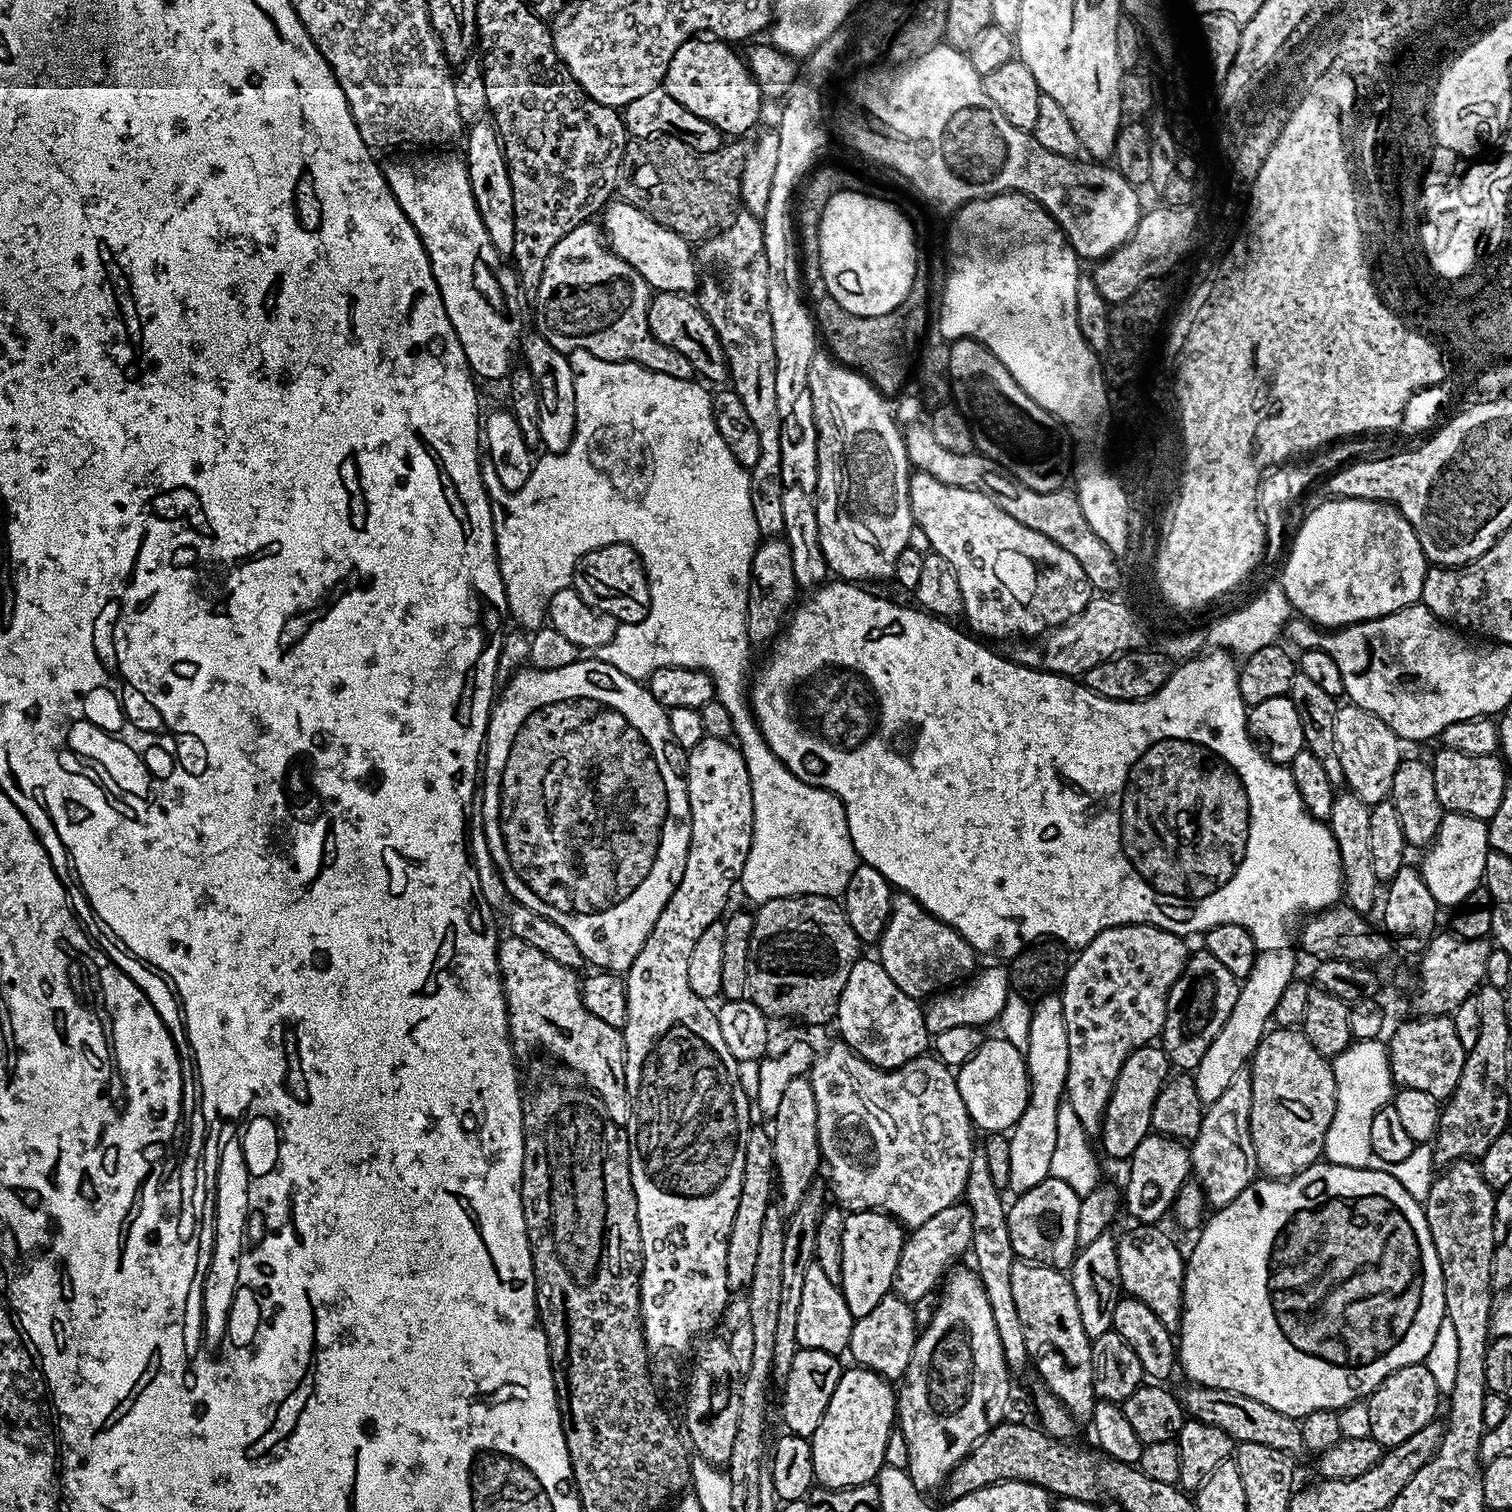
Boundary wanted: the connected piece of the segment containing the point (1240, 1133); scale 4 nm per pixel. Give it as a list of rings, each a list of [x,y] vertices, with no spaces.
[[[1247,1067],[1238,1070],[1230,1078],[1230,1086],[1222,1090],[1222,1095],[1207,1105],[1202,1118],[1202,1126],[1196,1139],[1191,1141],[1191,1175],[1204,1192],[1204,1199],[1213,1209],[1224,1208],[1246,1186],[1257,1179],[1256,1155],[1254,1142],[1250,1138],[1250,1102],[1252,1101],[1252,1074]]]

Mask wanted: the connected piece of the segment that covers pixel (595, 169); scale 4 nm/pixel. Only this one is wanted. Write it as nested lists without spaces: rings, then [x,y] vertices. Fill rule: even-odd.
[[[532,60],[532,62],[526,62],[526,64],[522,64],[522,78],[520,80],[514,80],[510,86],[514,88],[512,90],[512,94],[510,96],[486,96],[483,103],[486,107],[489,108],[490,111],[493,112],[493,116],[490,116],[491,123],[496,125],[496,133],[500,136],[500,145],[502,146],[502,150],[504,151],[504,161],[506,162],[506,166],[508,167],[508,177],[510,178],[510,190],[514,190],[514,250],[512,251],[510,257],[510,263],[513,268],[516,270],[516,276],[520,280],[520,287],[523,289],[525,293],[532,294],[535,293],[536,288],[540,284],[540,279],[542,278],[542,270],[546,270],[546,258],[550,258],[550,250],[554,250],[554,246],[558,246],[558,242],[562,242],[562,238],[566,238],[566,234],[570,234],[570,230],[574,230],[580,224],[589,223],[593,219],[592,215],[599,213],[601,209],[605,207],[613,199],[614,193],[612,191],[617,191],[618,181],[622,176],[622,165],[624,163],[624,148],[628,145],[628,141],[630,139],[628,134],[628,129],[624,126],[624,118],[623,115],[615,108],[607,108],[606,106],[602,106],[598,102],[594,102],[589,98],[588,95],[585,94],[582,89],[580,89],[580,83],[575,80],[572,75],[567,70],[561,71],[561,76],[555,76],[556,72],[553,71],[553,68],[548,65],[548,62],[544,62],[544,60]]]

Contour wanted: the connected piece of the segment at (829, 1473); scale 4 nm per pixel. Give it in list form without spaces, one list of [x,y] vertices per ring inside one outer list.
[[[851,1367],[841,1371],[830,1406],[826,1406],[822,1423],[810,1438],[814,1480],[826,1488],[853,1488],[873,1483],[885,1467],[887,1438],[898,1420],[898,1396],[893,1385],[868,1368]]]

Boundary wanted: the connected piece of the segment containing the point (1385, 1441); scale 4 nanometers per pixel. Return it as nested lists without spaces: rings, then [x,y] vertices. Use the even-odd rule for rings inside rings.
[[[1427,1363],[1411,1364],[1394,1370],[1379,1384],[1366,1400],[1370,1410],[1371,1437],[1385,1449],[1398,1446],[1410,1438],[1410,1434],[1418,1434],[1422,1426],[1433,1423],[1437,1419],[1436,1407],[1441,1407],[1442,1394],[1430,1374]]]

